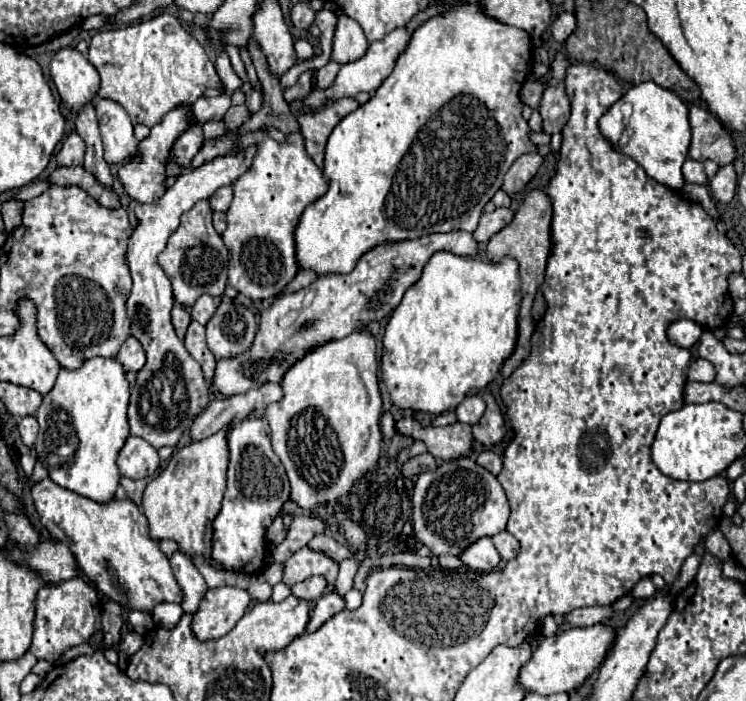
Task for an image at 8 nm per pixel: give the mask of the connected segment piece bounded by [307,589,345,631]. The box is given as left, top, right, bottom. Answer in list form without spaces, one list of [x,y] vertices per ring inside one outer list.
[[[337,589],[333,591],[327,591],[313,607],[311,611],[311,621],[307,625],[307,631],[315,631],[319,629],[319,625],[323,625],[329,617],[333,617],[335,613],[343,611],[345,609],[345,599],[337,593]]]

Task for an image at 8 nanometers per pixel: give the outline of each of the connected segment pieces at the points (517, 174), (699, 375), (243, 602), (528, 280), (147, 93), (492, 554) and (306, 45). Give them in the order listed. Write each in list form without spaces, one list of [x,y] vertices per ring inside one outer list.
[[[529,153],[529,155],[521,155],[513,165],[511,169],[507,171],[505,175],[505,181],[503,181],[503,189],[507,195],[513,195],[513,193],[519,193],[527,183],[529,179],[535,177],[535,173],[539,171],[543,163],[543,157],[539,153]]]
[[[695,359],[689,367],[689,381],[701,381],[701,383],[711,383],[715,381],[715,369],[709,361],[705,359]]]
[[[219,587],[209,589],[193,613],[191,631],[199,641],[211,641],[227,635],[243,617],[251,597],[245,589]]]
[[[535,189],[525,197],[523,205],[517,209],[515,221],[511,221],[511,225],[507,225],[499,233],[495,233],[495,237],[491,237],[487,243],[487,257],[493,263],[499,263],[503,257],[513,257],[519,263],[519,277],[523,279],[521,281],[523,301],[521,301],[519,319],[517,319],[517,343],[515,343],[515,349],[509,355],[509,359],[503,363],[503,369],[501,369],[503,377],[509,377],[511,369],[515,369],[515,365],[519,365],[519,361],[523,361],[523,357],[527,357],[527,345],[529,345],[531,333],[535,329],[533,321],[531,321],[531,305],[535,299],[535,291],[543,283],[547,257],[551,253],[551,213],[553,211],[551,211],[549,197],[543,191]]]
[[[159,13],[149,21],[95,33],[87,59],[101,75],[97,97],[119,101],[127,109],[133,125],[143,123],[153,127],[179,101],[197,101],[207,87],[221,87],[221,79],[203,45],[171,13]]]
[[[489,537],[479,539],[475,545],[471,545],[471,549],[467,549],[467,553],[463,553],[463,557],[459,557],[467,567],[481,571],[481,573],[489,573],[493,569],[497,569],[501,557],[493,545],[493,541]]]
[[[295,39],[295,53],[297,53],[297,59],[299,61],[307,61],[313,57],[313,47],[307,39]]]

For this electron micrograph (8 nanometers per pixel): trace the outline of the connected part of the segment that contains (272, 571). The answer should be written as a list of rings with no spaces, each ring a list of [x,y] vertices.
[[[273,563],[271,567],[268,567],[263,573],[266,581],[270,585],[275,585],[277,582],[281,582],[281,575],[283,575],[283,563]]]

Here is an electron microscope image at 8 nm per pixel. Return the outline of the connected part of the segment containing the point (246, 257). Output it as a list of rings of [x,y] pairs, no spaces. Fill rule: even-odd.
[[[259,129],[245,135],[243,143],[239,145],[249,145],[249,143],[257,143],[257,155],[253,159],[251,169],[233,183],[235,197],[227,211],[227,229],[221,237],[229,249],[229,285],[237,289],[237,293],[243,293],[253,301],[263,301],[281,295],[285,285],[291,283],[299,273],[297,255],[295,255],[295,229],[305,207],[327,193],[329,181],[307,155],[301,133],[291,133],[287,137],[287,143],[281,145]]]

